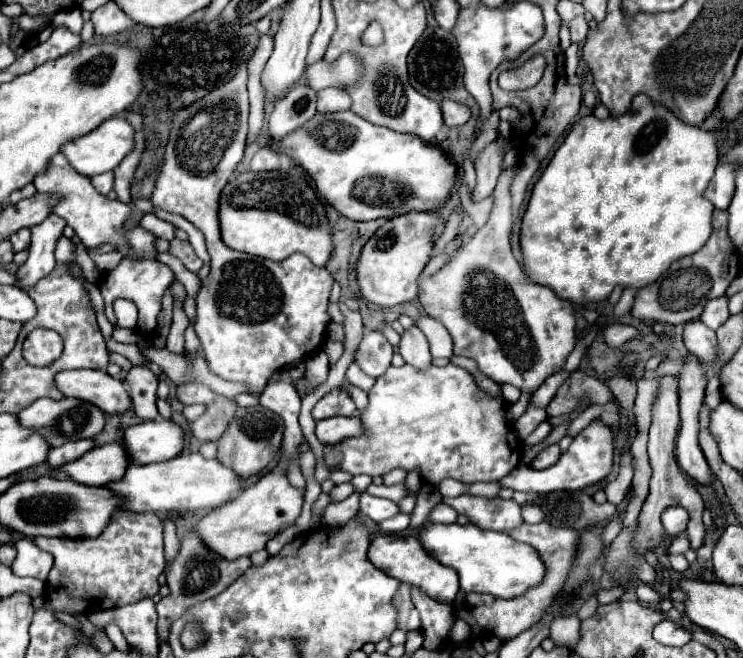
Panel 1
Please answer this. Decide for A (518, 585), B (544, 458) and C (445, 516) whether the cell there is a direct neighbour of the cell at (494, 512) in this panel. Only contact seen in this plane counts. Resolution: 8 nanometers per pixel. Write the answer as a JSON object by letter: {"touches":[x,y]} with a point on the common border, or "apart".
{"A":{"touches":[486,528]},"B":"apart","C":{"touches":[450,507]}}

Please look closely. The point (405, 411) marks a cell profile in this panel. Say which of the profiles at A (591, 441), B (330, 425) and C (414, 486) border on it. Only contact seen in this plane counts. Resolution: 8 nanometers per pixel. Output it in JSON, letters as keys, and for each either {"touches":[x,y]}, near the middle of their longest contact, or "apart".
{"A":{"touches":[510,471]},"B":{"touches":[355,436]},"C":{"touches":[419,473]}}

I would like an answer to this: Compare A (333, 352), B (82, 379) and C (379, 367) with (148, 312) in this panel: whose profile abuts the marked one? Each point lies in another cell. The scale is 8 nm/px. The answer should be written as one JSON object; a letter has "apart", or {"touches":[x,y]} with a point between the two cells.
{"A":"apart","B":"apart","C":"apart"}

